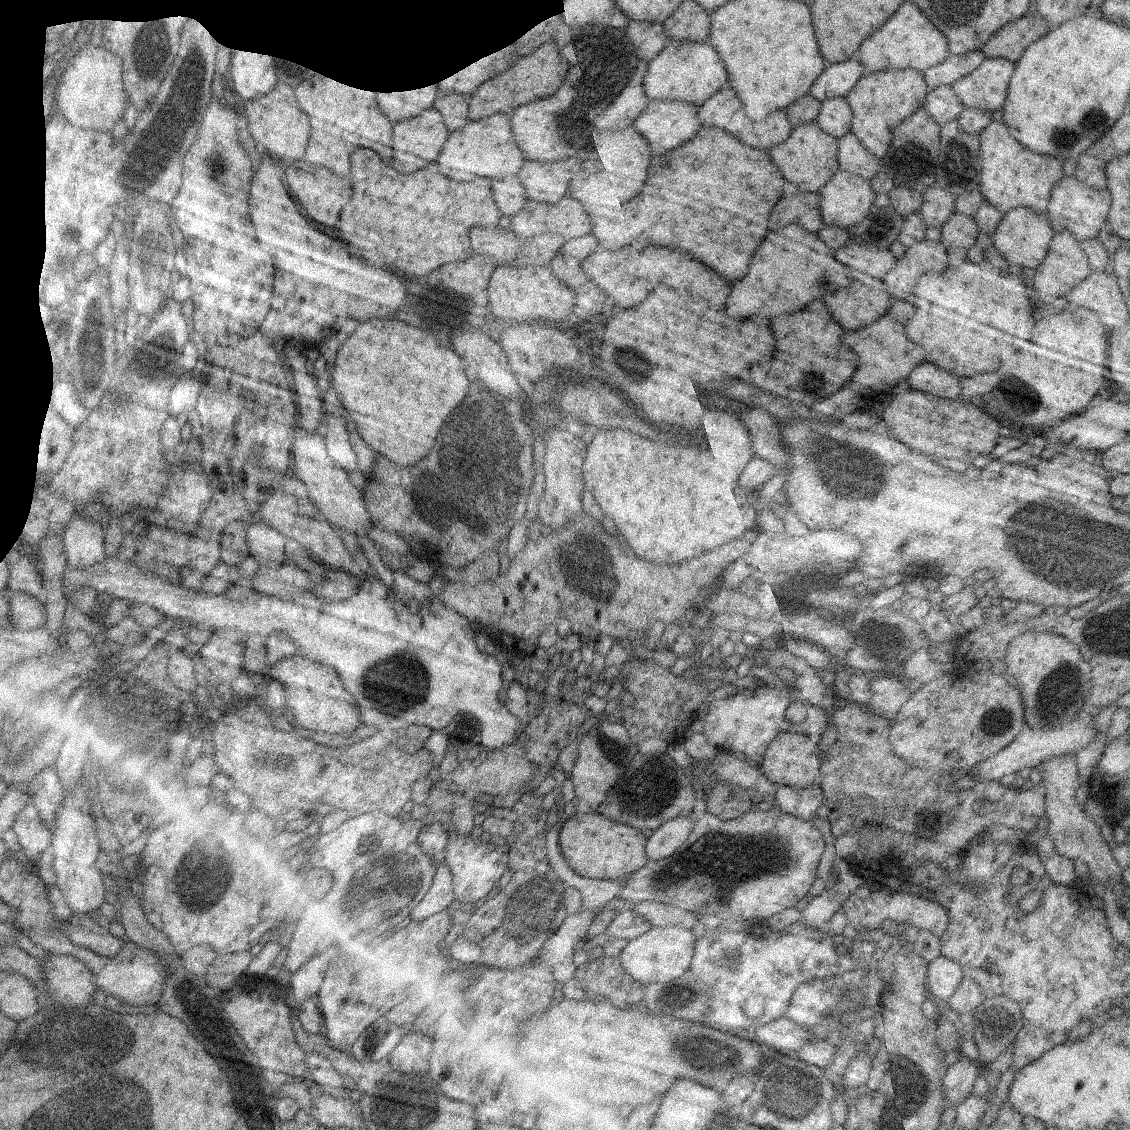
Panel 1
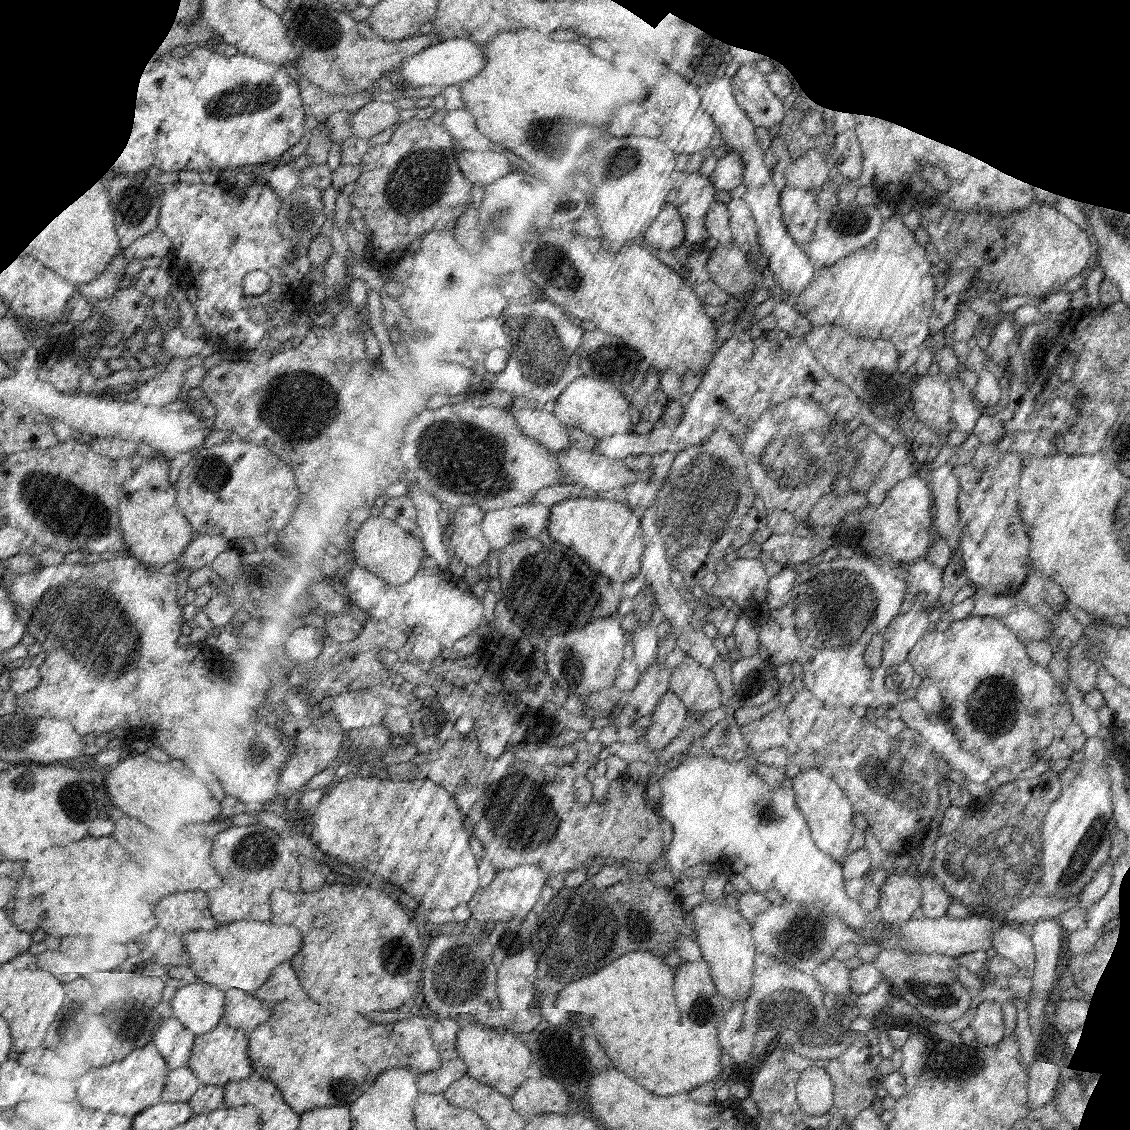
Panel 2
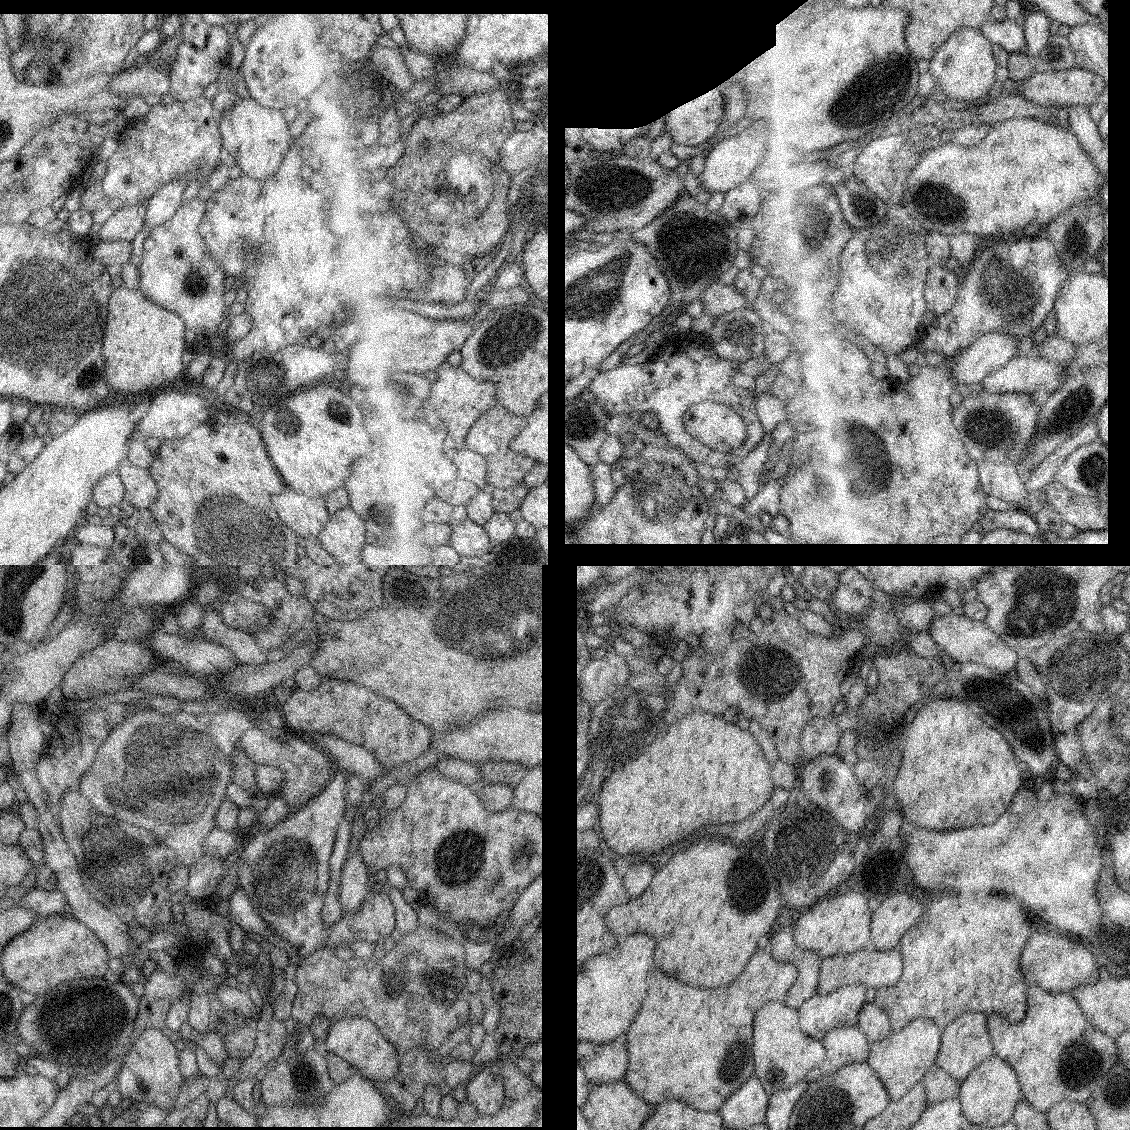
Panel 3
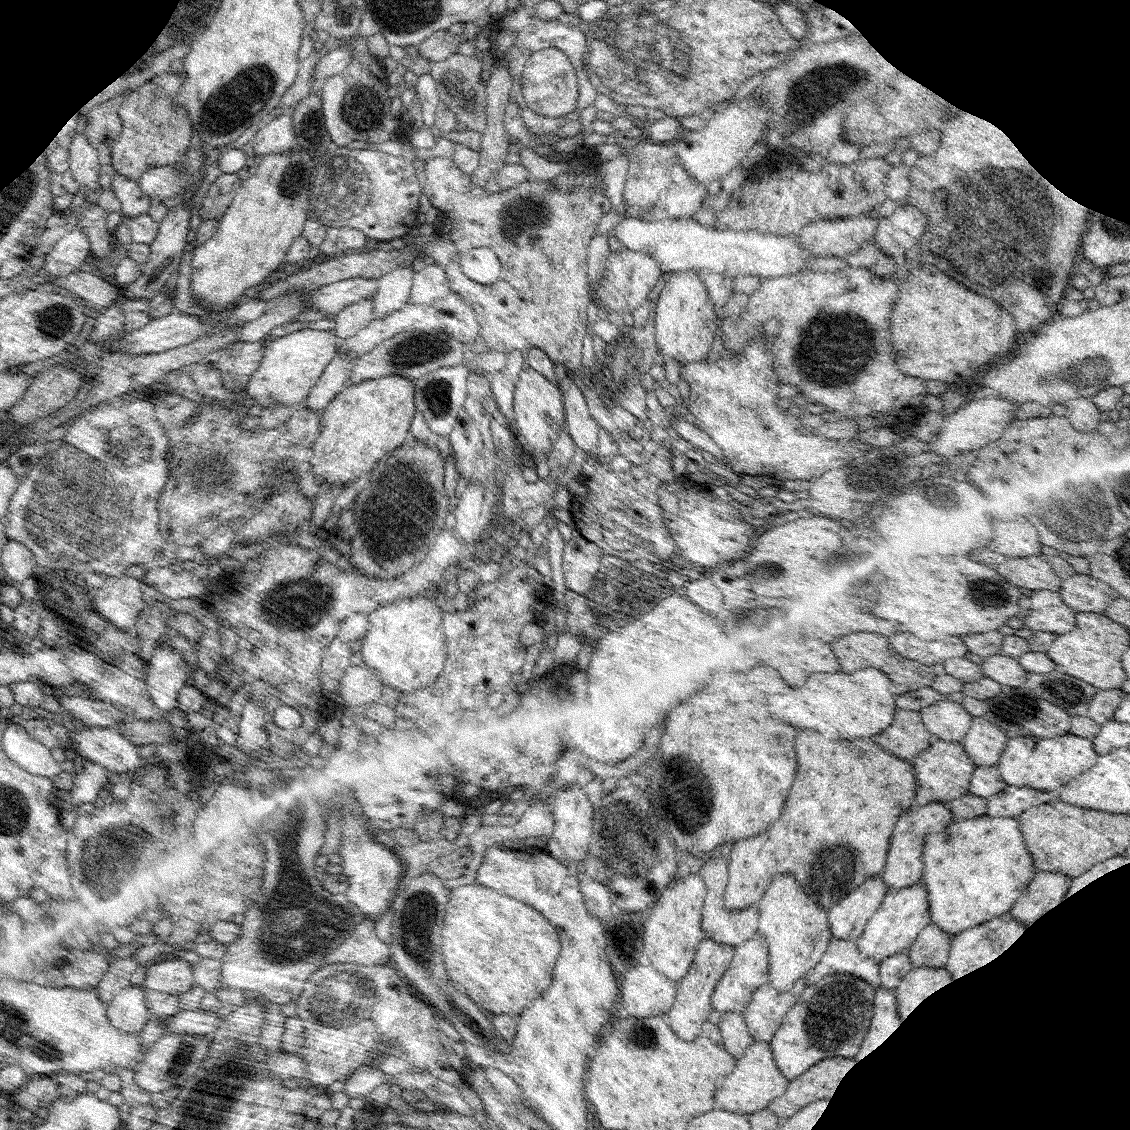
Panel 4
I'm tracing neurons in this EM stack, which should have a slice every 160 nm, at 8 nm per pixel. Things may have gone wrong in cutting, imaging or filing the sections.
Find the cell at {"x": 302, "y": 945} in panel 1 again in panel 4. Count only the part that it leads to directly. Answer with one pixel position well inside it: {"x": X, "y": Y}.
{"x": 107, "y": 748}

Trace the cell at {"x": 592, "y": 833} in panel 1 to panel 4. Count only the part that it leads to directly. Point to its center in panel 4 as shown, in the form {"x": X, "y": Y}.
{"x": 362, "y": 421}

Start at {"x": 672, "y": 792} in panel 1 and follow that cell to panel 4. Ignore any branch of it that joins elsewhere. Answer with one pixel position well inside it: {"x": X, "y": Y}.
{"x": 400, "y": 508}

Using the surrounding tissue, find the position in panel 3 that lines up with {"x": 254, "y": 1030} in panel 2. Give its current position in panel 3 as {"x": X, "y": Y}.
{"x": 627, "y": 1068}

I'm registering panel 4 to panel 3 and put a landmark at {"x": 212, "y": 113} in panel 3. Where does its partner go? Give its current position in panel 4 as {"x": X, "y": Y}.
{"x": 698, "y": 240}

